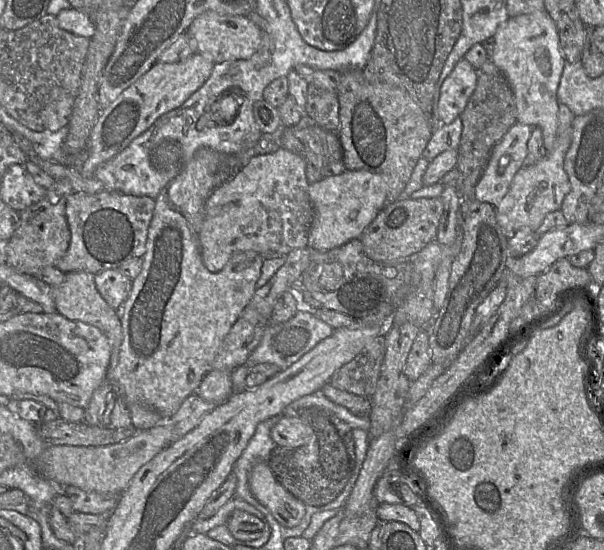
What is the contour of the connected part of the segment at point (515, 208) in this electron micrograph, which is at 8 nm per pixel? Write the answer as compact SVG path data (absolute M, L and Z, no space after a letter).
M559 103L558 128L553 149L539 162L521 167L514 176L507 195L496 208L497 223L507 236L521 229L536 232L548 213L561 209L565 196L571 190L564 159L572 142L572 123L575 117L568 106Z

